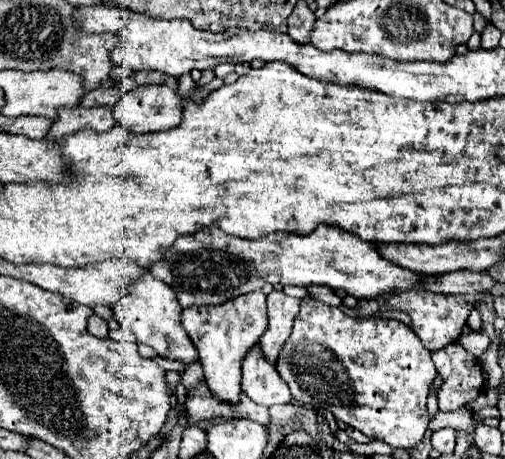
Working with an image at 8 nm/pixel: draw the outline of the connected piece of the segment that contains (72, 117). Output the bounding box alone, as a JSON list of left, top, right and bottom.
[46,106,116,142]

